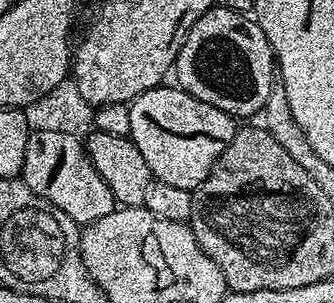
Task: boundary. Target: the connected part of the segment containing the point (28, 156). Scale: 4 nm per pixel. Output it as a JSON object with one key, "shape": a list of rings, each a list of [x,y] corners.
{"shape":[[[33,131],[28,140],[28,148],[24,148],[24,168],[20,178],[36,196],[45,198],[79,224],[89,224],[100,220],[100,216],[108,216],[108,212],[112,212],[116,208],[112,188],[108,188],[108,184],[104,184],[104,180],[100,180],[100,172],[96,172],[92,160],[86,155],[83,139],[76,135],[65,135],[63,132]]]}

